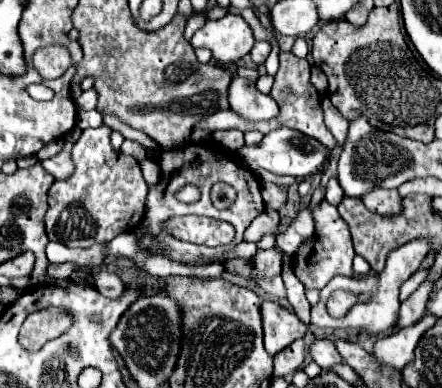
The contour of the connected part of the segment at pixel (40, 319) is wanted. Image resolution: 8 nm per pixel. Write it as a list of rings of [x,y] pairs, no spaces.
[[[44,309],[32,313],[20,329],[20,345],[28,351],[40,349],[52,337],[58,337],[70,327],[72,319],[62,309]]]

